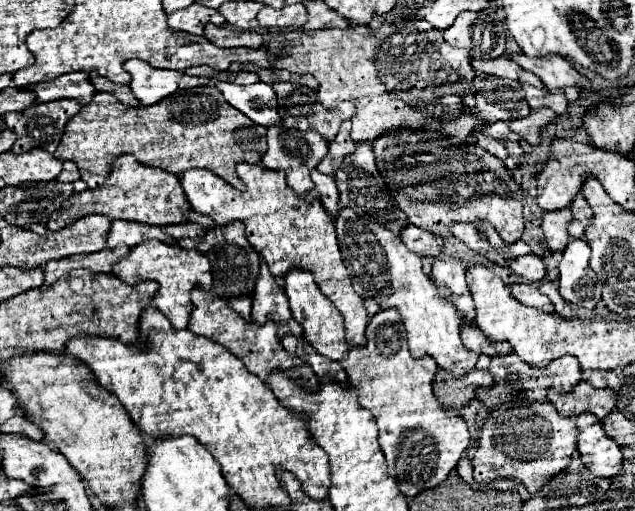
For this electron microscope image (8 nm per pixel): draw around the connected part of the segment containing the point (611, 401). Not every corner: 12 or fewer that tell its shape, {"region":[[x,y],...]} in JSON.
{"region":[[587,382],[573,394],[549,390],[561,416],[589,412],[603,420],[615,410],[617,394]]}

